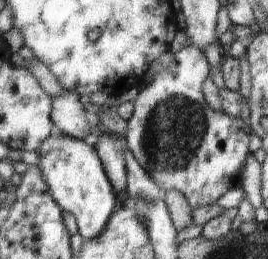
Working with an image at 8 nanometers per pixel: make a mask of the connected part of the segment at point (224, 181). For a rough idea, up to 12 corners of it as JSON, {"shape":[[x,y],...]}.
{"shape":[[191,45],[139,89],[122,141],[161,192],[217,203],[250,125],[211,109]]}

